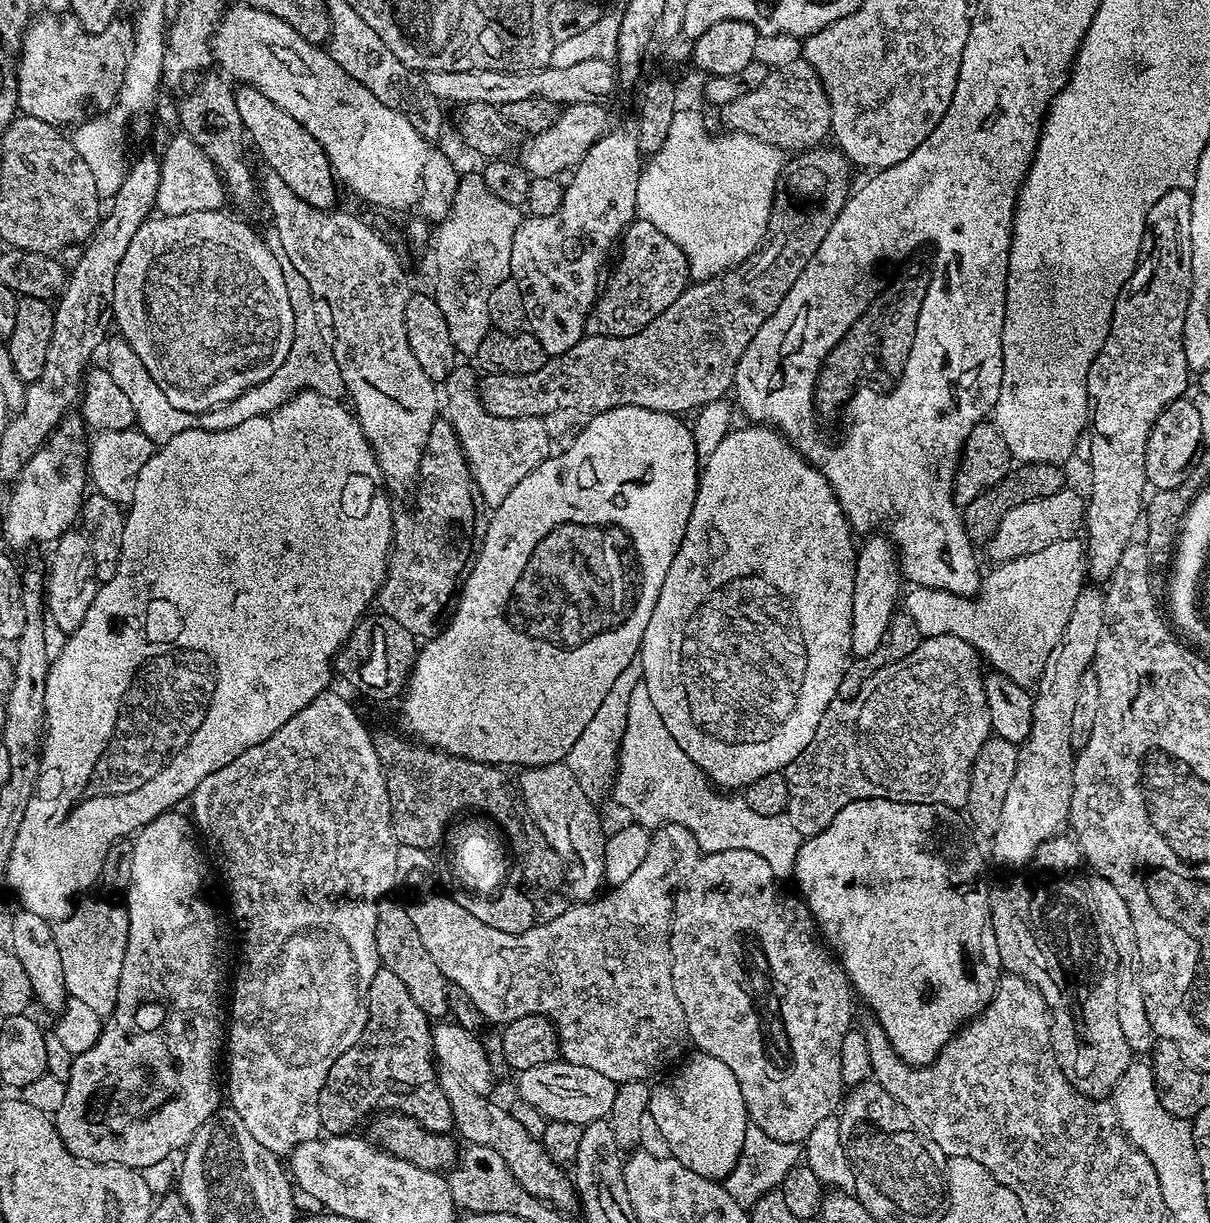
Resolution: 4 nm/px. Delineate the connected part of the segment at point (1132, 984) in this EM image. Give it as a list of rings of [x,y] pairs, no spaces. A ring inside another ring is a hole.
[[[1096,878],[1090,884],[1094,898],[1094,906],[1098,910],[1098,918],[1110,938],[1114,942],[1116,969],[1118,970],[1118,1023],[1122,1025],[1122,1034],[1132,1047],[1133,1053],[1151,1053],[1158,1037],[1150,1026],[1150,1018],[1146,1018],[1146,998],[1142,994],[1140,975],[1142,974],[1142,954],[1138,954],[1138,938],[1134,934],[1134,921],[1130,919],[1130,906],[1126,906],[1126,898],[1110,886],[1110,882]]]

